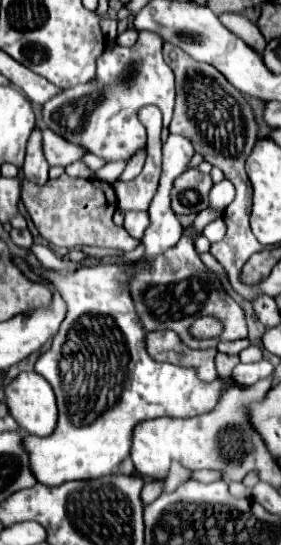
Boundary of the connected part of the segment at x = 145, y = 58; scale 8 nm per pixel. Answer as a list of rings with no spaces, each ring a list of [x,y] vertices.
[[[140,32],[134,46],[112,46],[112,50],[100,56],[98,72],[92,82],[68,88],[46,102],[42,110],[44,124],[106,162],[124,160],[146,144],[146,128],[138,120],[142,106],[154,104],[160,108],[164,116],[161,140],[165,143],[170,134],[168,126],[173,116],[174,96],[174,74],[162,58],[162,38],[154,32]]]

